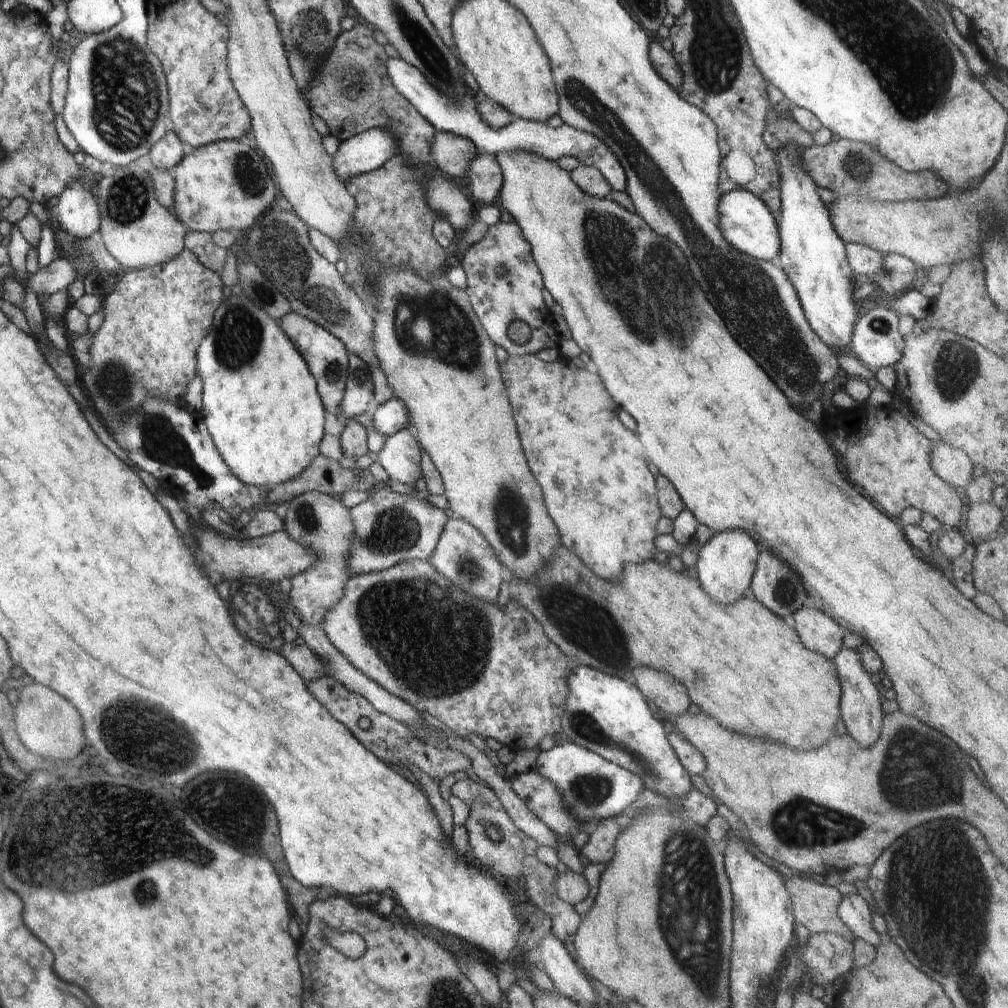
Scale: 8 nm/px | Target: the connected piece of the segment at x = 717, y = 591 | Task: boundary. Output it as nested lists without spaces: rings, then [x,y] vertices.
[[[742,532],[718,533],[700,548],[696,563],[696,576],[704,592],[718,604],[734,604],[750,595],[750,586],[756,568],[759,544]]]

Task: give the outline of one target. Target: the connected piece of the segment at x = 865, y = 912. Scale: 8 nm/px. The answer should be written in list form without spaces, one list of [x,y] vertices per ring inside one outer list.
[[[861,894],[841,897],[838,914],[849,931],[855,934],[855,938],[865,940],[876,948],[880,946],[879,934],[872,929],[870,904]]]

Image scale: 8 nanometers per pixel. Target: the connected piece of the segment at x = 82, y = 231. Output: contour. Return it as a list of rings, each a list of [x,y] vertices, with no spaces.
[[[76,181],[68,187],[53,205],[56,220],[64,232],[70,233],[76,239],[90,238],[94,232],[98,234],[98,204],[80,182]]]

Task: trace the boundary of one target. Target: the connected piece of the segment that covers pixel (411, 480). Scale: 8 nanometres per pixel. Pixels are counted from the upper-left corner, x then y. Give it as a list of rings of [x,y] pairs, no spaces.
[[[405,427],[396,434],[389,435],[382,450],[378,453],[378,462],[388,473],[389,480],[402,482],[408,486],[415,486],[419,478],[423,478],[421,469],[421,445],[416,442],[412,434]]]

